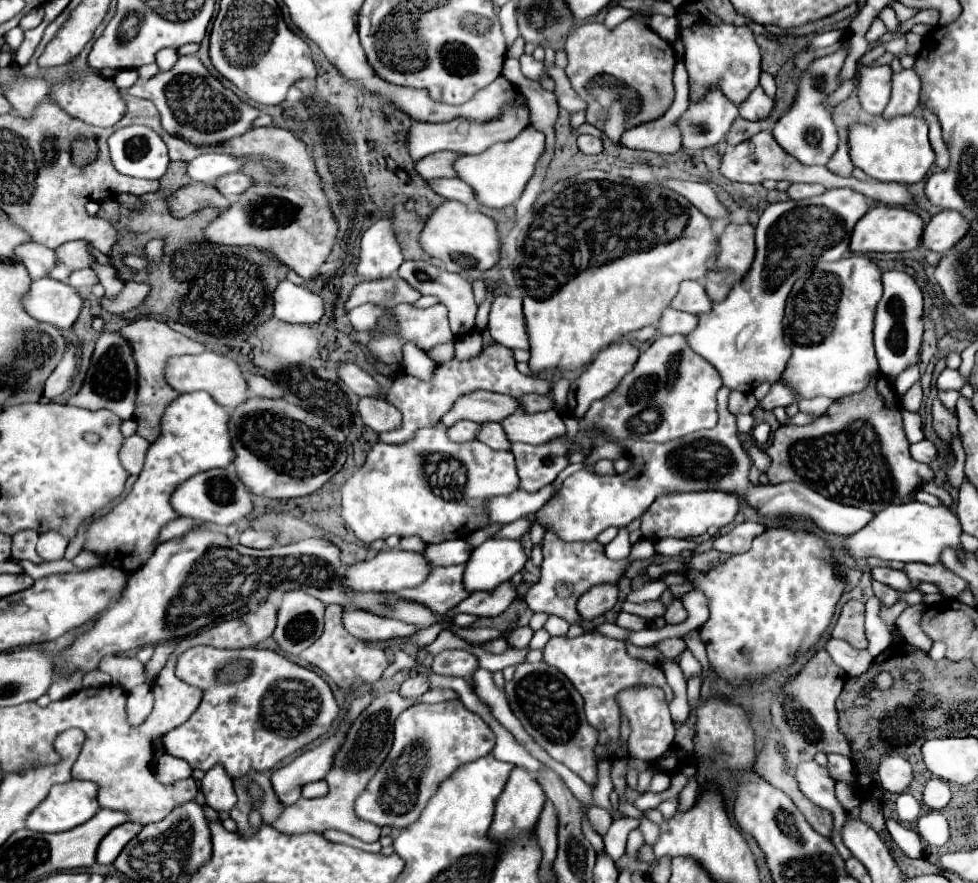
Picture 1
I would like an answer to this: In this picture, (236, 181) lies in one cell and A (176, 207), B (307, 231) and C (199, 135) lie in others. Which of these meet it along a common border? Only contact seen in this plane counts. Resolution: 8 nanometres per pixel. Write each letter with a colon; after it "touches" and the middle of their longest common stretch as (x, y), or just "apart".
A: touches (220, 192)
B: touches (246, 187)
C: apart

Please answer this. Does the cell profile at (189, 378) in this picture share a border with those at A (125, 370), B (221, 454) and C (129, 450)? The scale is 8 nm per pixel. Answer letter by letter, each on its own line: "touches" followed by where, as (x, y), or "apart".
A: apart
B: touches (206, 392)
C: apart

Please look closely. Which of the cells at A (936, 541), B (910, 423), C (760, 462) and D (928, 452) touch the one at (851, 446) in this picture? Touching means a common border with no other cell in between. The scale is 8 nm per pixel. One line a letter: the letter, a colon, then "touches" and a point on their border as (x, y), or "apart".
A: touches (894, 504)
B: touches (903, 425)
C: touches (769, 459)
D: touches (915, 458)

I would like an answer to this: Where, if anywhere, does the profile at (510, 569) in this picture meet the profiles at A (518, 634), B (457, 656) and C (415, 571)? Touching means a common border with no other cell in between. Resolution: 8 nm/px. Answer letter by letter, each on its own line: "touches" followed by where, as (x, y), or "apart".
A: apart
B: apart
C: apart

